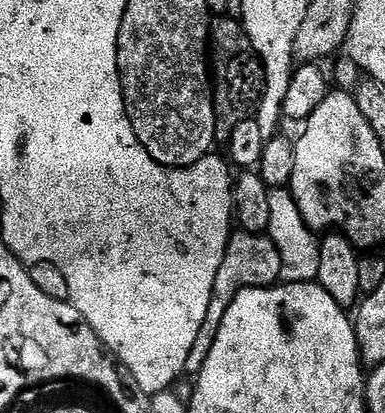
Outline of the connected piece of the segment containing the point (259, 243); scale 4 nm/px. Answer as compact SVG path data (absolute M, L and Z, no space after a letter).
M245 232L231 233L230 243L224 252L224 260L220 260L220 272L216 272L216 284L212 288L212 300L208 304L208 316L204 316L204 324L200 324L200 333L196 336L196 344L192 344L192 352L188 352L187 375L197 376L200 368L204 368L204 360L208 360L212 340L216 340L220 320L224 320L224 312L228 312L228 304L232 304L232 300L236 300L239 292L261 286L273 286L279 281L280 276L280 253L269 236Z

